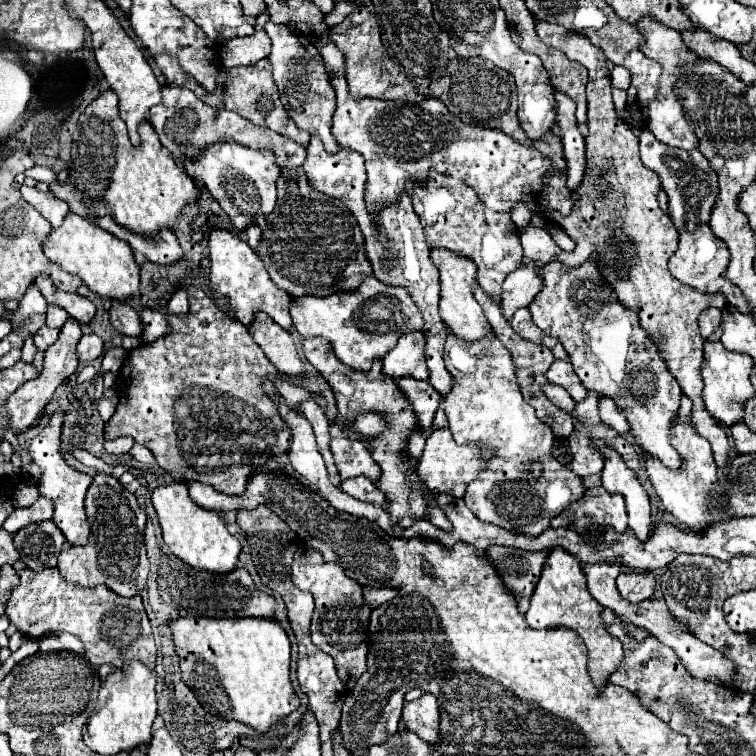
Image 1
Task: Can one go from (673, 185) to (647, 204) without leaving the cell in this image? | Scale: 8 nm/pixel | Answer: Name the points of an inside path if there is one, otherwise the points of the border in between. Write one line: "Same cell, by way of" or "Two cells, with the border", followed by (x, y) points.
Two cells, with the border (637, 130), (638, 139), (640, 142), (641, 160), (647, 168), (650, 168), (652, 171), (655, 171), (659, 175), (659, 178), (661, 179), (662, 188)

